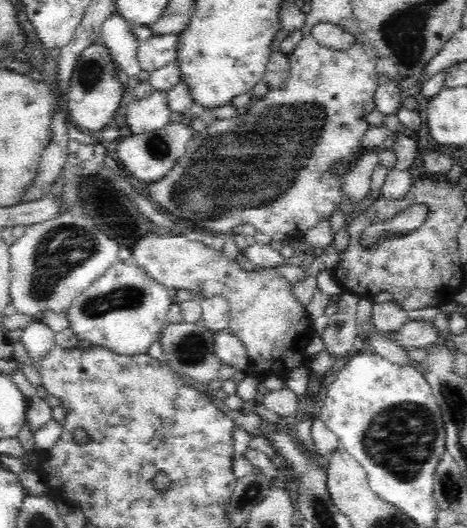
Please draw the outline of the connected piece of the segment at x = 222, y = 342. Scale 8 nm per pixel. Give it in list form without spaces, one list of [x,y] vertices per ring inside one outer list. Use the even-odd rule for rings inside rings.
[[[230,328],[214,333],[214,354],[222,360],[222,363],[231,365],[237,369],[234,381],[240,383],[245,376],[245,370],[249,367],[248,352],[242,344],[242,340],[230,332]]]

